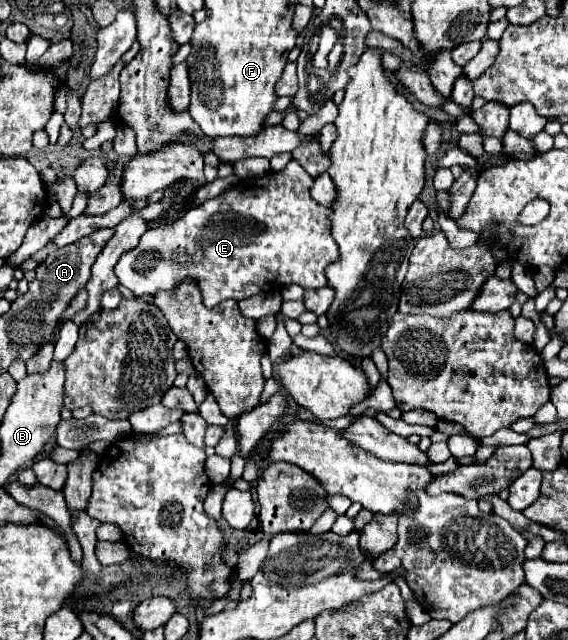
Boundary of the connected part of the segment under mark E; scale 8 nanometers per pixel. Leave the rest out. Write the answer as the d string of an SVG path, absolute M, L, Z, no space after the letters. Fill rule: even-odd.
M290 161L282 171L244 179L218 197L192 207L170 227L146 231L140 237L138 247L126 251L116 263L116 277L138 297L152 295L158 289L172 289L184 277L194 277L198 279L204 293L204 305L210 309L226 299L240 301L250 295L262 293L264 289L274 291L290 283L296 283L304 289L326 287L328 279L324 271L338 259L340 251L330 231L332 209L318 205L310 197L312 185L314 179L296 161Z

